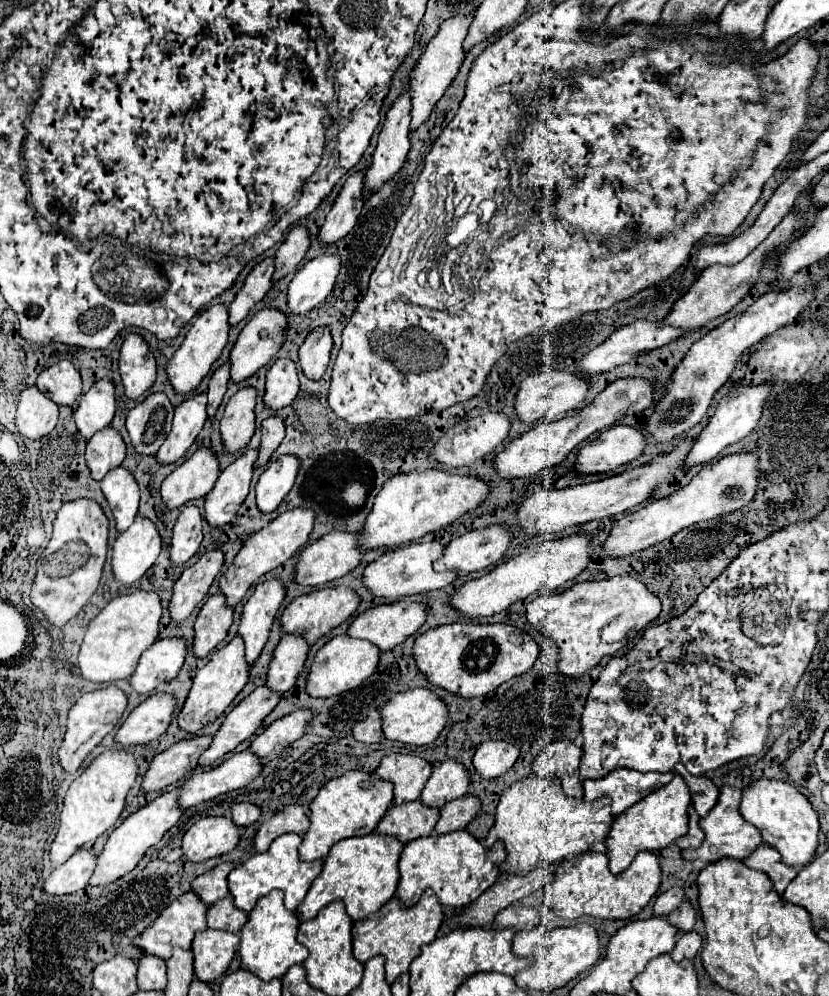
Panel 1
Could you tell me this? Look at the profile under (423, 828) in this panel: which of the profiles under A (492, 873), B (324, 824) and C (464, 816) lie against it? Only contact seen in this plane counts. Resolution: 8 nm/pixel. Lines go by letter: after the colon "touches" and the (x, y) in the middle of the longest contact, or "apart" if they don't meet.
A: touches (419, 837)
B: touches (382, 817)
C: touches (437, 821)

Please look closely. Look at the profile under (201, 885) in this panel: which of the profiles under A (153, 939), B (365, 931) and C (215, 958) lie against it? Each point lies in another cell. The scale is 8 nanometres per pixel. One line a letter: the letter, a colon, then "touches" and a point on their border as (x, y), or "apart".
A: touches (199, 897)
B: apart
C: apart

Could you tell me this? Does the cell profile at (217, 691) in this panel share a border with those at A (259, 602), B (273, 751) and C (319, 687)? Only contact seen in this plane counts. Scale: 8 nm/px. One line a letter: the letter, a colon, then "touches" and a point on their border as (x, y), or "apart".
A: touches (244, 648)
B: apart
C: apart

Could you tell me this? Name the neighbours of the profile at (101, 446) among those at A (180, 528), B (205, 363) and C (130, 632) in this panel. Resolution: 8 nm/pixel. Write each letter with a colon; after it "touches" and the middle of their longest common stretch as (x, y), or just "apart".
A: apart
B: apart
C: apart

